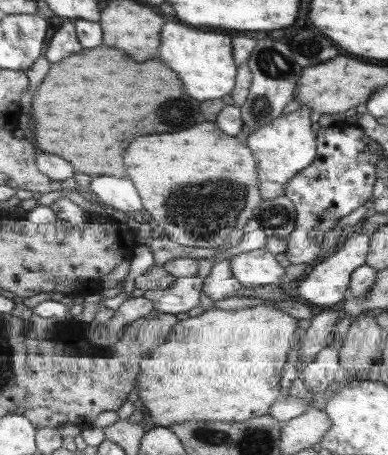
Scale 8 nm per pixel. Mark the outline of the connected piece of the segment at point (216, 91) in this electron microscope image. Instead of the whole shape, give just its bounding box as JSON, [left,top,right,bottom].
[158,20,238,103]

